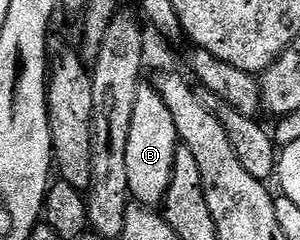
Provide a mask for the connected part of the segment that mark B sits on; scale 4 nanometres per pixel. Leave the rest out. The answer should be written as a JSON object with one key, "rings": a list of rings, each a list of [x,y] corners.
{"rings":[[[141,85],[138,100],[134,100],[134,120],[130,124],[130,140],[126,140],[128,193],[141,207],[159,207],[167,197],[172,184],[176,151],[180,145],[180,133],[174,128],[174,116],[170,116],[166,100],[162,100],[155,85]]]}

